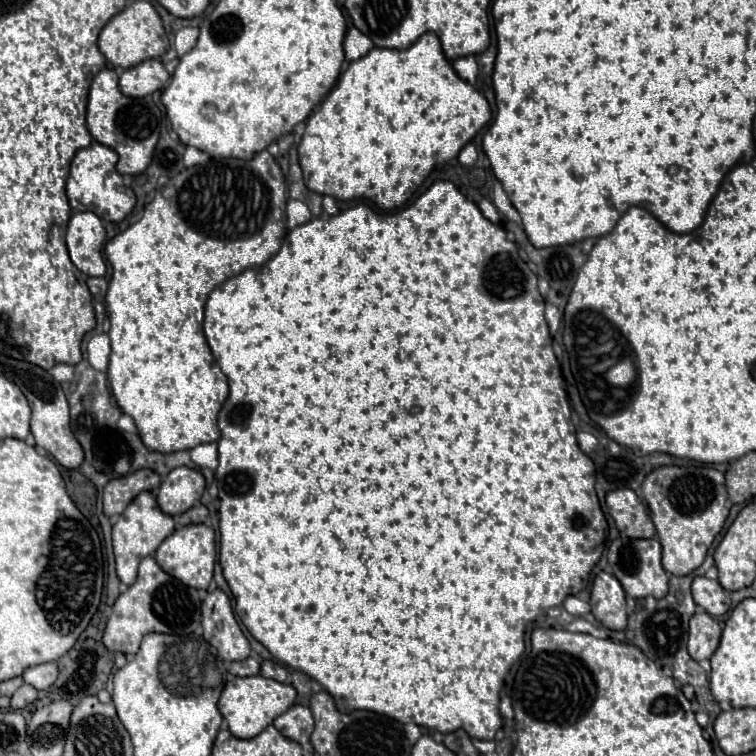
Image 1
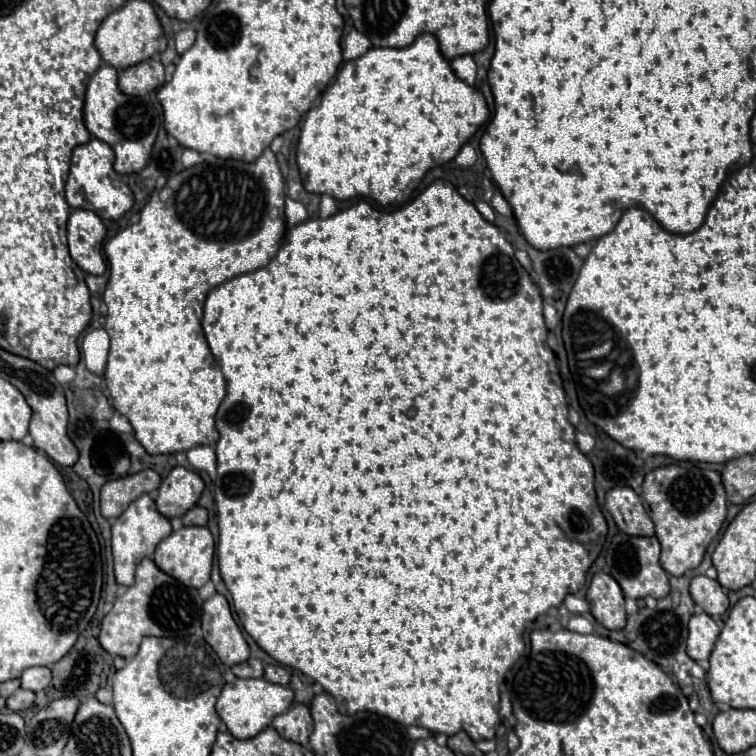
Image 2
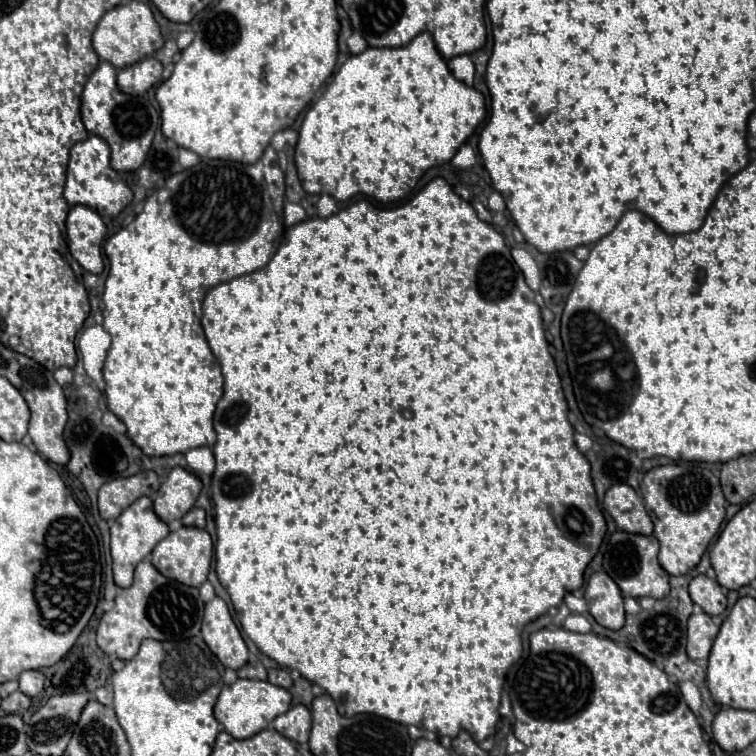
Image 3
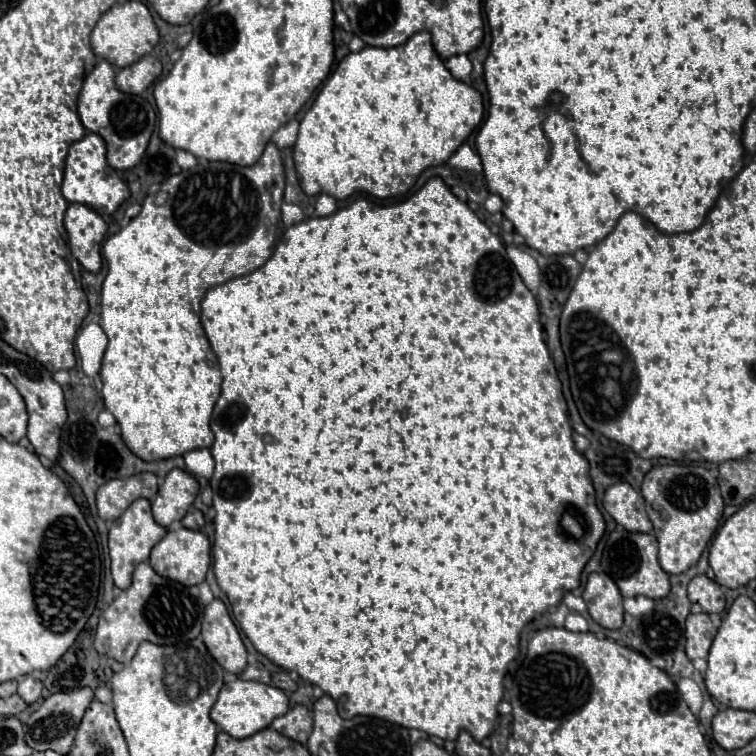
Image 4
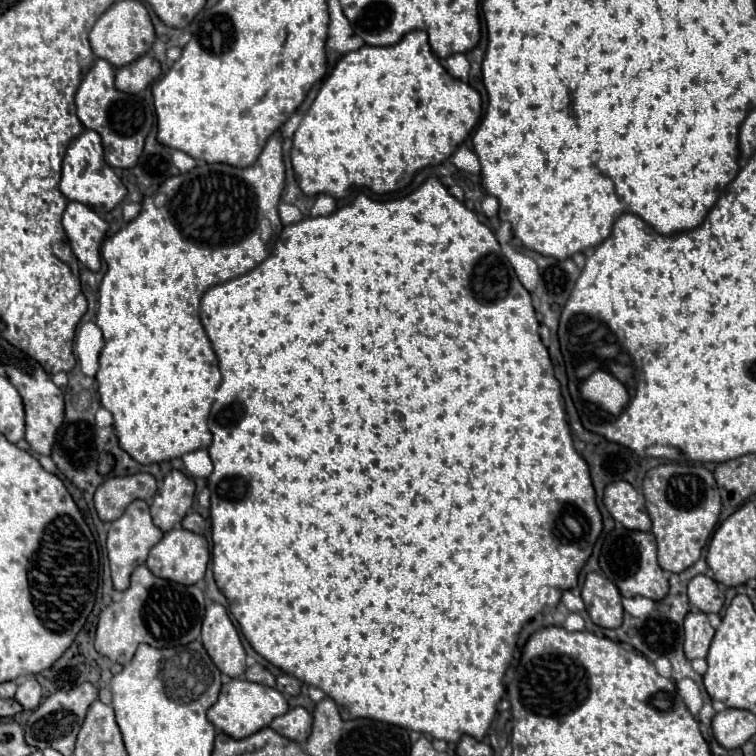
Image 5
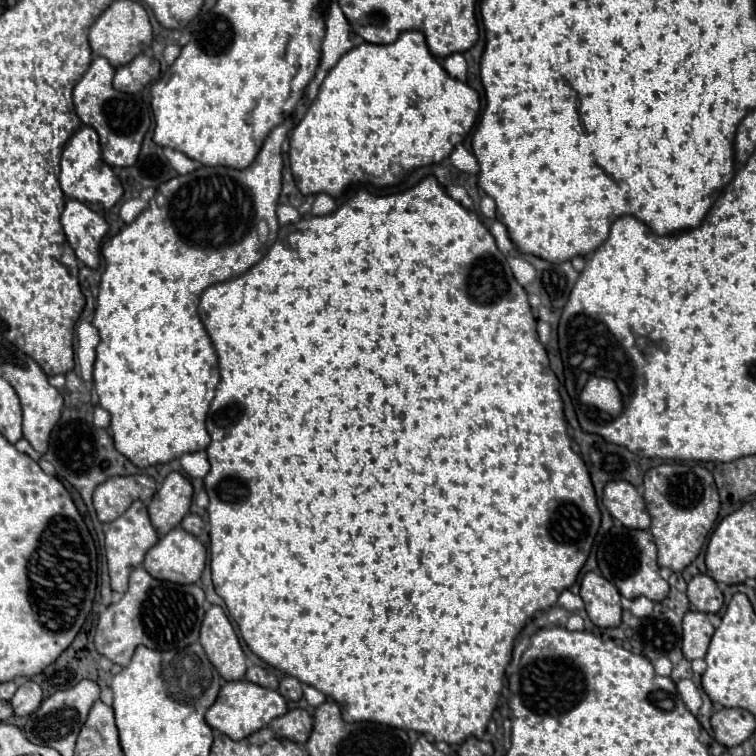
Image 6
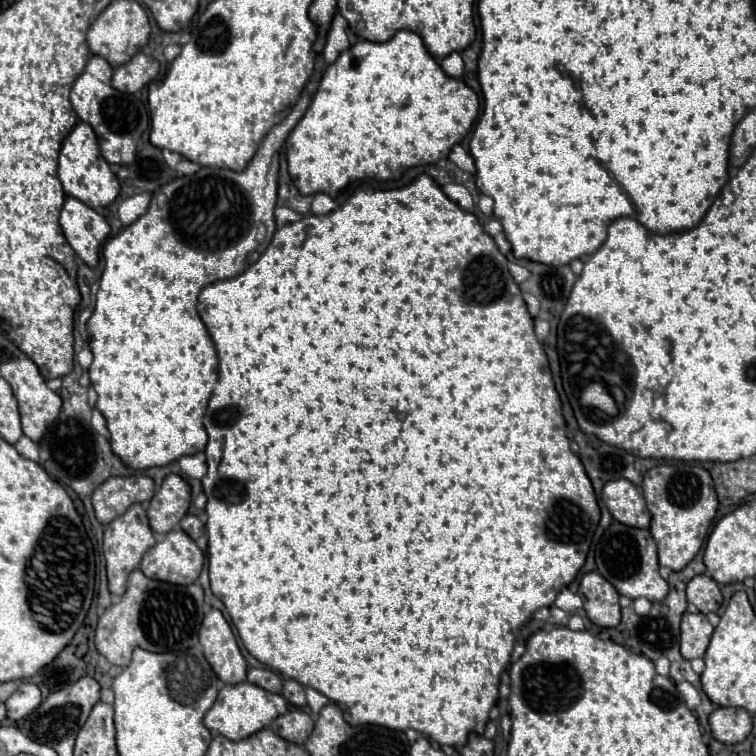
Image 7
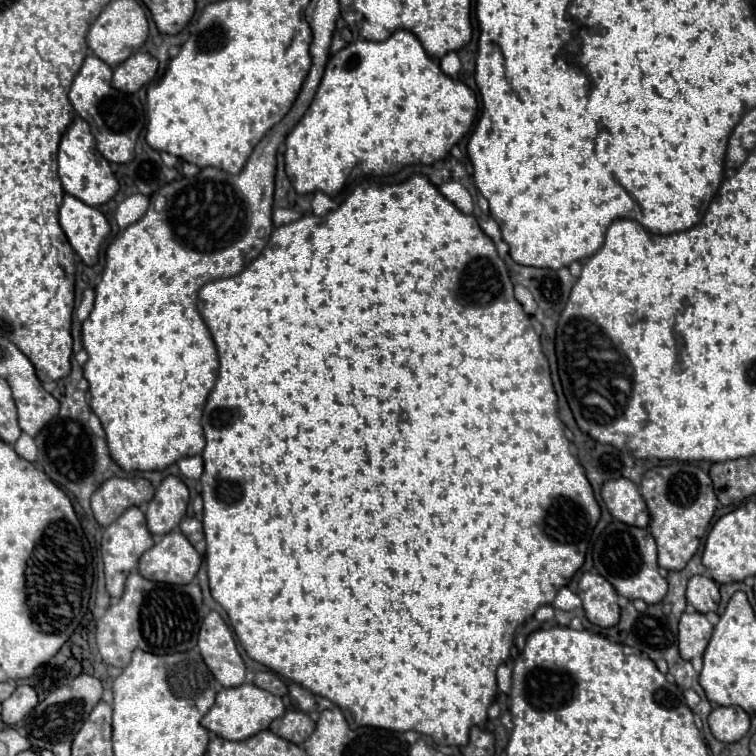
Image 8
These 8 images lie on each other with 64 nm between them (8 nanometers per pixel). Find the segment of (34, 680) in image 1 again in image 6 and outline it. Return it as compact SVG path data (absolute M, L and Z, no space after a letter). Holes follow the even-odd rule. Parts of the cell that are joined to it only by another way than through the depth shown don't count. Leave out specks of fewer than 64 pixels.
M32 680L24 682L16 690L16 694L10 698L10 704L12 704L16 716L28 716L28 714L32 714L40 706L40 702L42 702L42 690Z

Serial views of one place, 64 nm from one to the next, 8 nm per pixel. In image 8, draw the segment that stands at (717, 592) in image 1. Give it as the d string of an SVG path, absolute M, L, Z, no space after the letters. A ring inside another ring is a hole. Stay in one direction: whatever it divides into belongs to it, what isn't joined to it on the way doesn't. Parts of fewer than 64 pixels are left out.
M692 576L688 580L686 600L688 600L688 604L692 604L702 614L716 610L718 602L720 602L718 584L708 576Z

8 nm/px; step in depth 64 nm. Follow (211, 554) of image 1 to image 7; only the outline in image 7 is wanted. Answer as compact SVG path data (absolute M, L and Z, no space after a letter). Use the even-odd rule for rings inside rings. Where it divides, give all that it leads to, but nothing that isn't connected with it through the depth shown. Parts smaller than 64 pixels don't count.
M172 530L164 536L162 542L158 542L156 546L152 546L140 562L140 570L152 578L152 580L160 580L160 582L170 582L170 584L188 585L198 580L200 570L204 564L204 554L202 550L196 546L196 542L184 532L184 530Z

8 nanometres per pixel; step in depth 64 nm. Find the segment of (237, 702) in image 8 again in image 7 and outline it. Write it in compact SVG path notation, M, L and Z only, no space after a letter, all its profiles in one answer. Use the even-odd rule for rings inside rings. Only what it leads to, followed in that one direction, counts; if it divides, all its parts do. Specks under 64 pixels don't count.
M242 682L242 684L234 684L234 686L224 686L218 692L214 706L204 716L204 726L208 730L214 730L214 732L226 736L228 740L244 740L246 736L252 736L254 732L266 728L274 718L278 718L286 712L288 712L288 704L280 694L272 694L250 682Z

